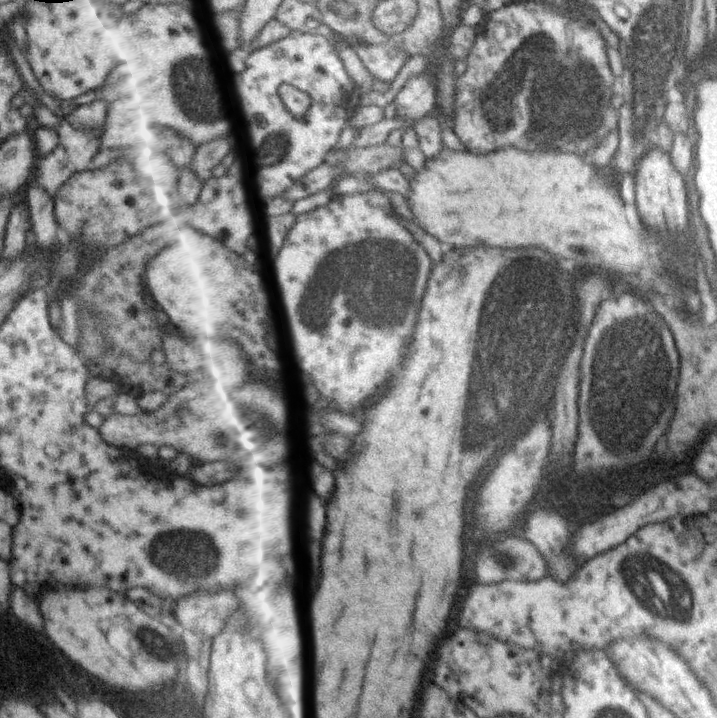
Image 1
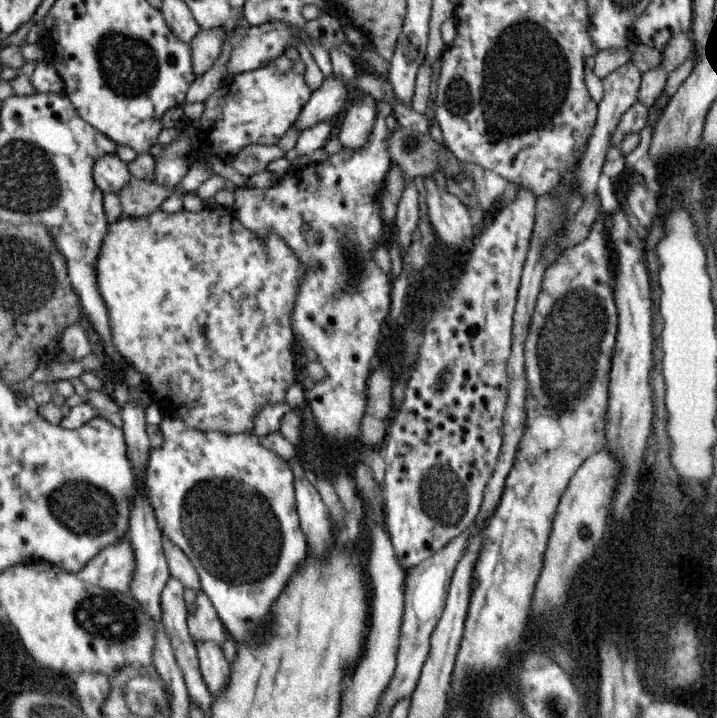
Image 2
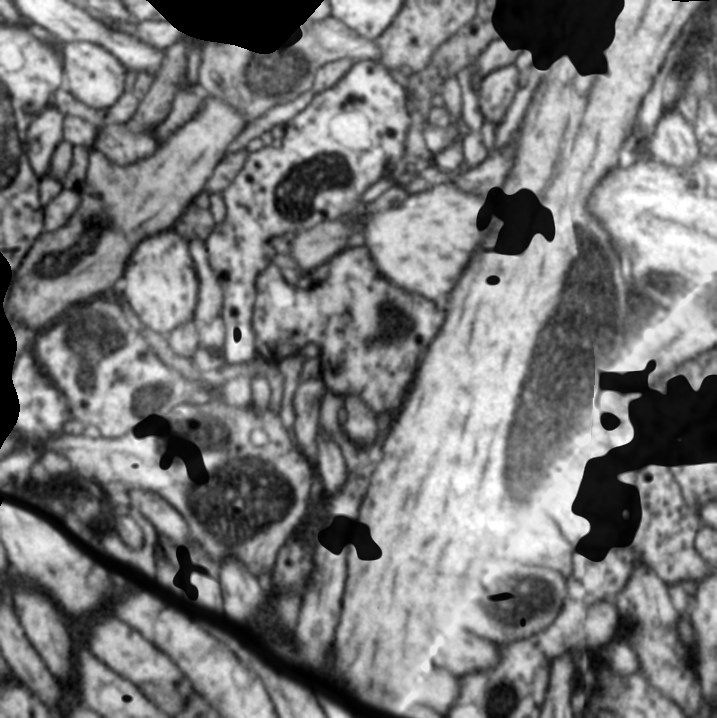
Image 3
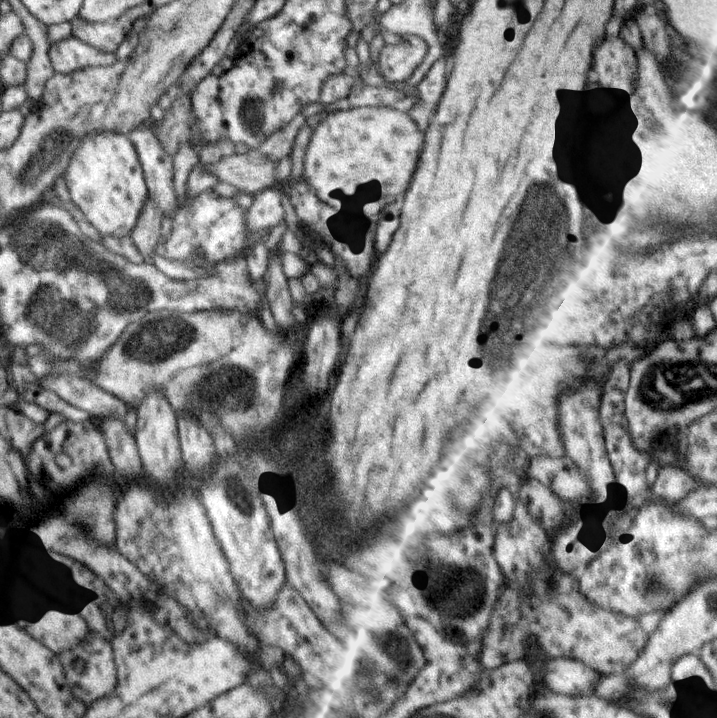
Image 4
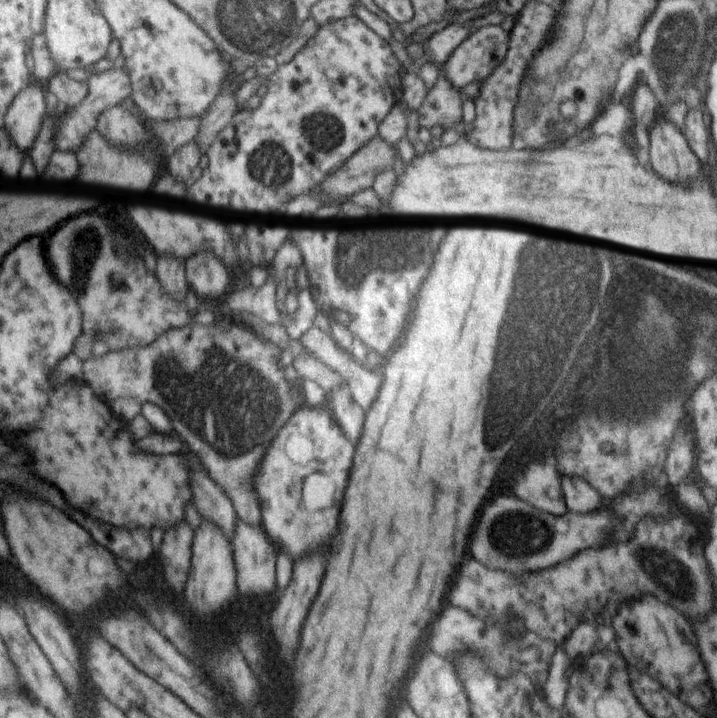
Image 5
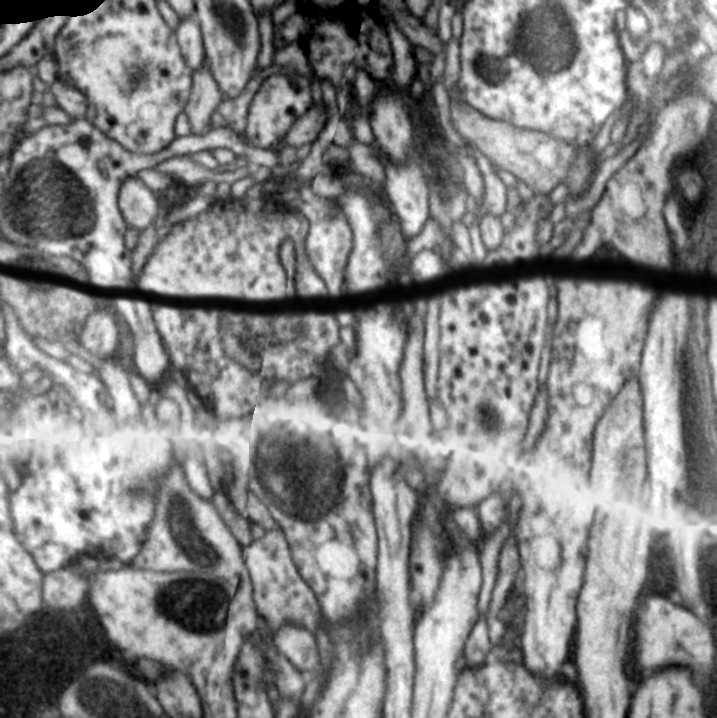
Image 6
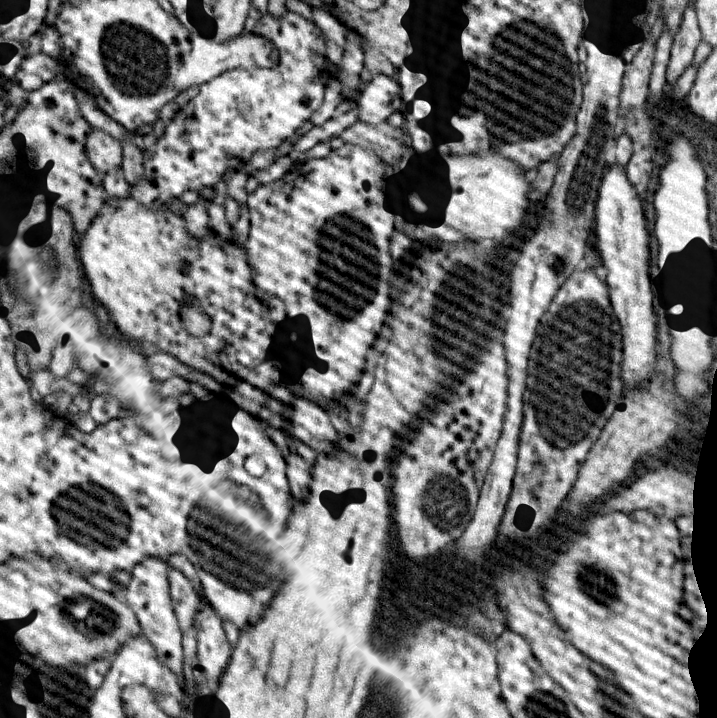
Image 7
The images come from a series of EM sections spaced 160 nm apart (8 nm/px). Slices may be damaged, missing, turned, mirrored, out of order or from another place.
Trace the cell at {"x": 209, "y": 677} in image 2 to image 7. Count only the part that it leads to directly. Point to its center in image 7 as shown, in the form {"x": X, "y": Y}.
{"x": 212, "y": 655}

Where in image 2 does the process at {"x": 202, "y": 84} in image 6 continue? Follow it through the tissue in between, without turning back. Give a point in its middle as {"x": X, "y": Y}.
{"x": 205, "y": 48}

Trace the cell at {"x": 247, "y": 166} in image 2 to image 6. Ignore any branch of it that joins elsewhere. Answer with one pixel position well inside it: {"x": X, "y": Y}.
{"x": 183, "y": 169}

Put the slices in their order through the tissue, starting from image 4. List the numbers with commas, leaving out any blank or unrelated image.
4, 3, 5, 1, 7, 2, 6

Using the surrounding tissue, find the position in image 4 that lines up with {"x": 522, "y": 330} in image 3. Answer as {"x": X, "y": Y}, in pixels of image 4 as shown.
{"x": 481, "y": 245}

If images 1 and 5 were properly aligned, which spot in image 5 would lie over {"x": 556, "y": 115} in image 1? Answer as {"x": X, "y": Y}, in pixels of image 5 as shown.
{"x": 582, "y": 121}

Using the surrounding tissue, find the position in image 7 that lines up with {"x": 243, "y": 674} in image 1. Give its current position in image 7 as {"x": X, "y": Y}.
{"x": 142, "y": 635}

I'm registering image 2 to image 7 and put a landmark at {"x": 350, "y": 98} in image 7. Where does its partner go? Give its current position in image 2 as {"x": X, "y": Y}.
{"x": 339, "y": 93}

